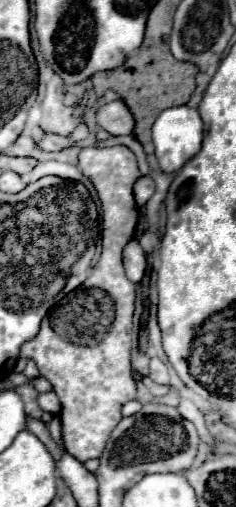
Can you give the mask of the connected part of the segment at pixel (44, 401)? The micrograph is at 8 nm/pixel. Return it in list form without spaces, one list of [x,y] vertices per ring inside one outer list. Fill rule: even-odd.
[[[55,392],[41,394],[41,396],[39,396],[39,406],[41,406],[45,412],[51,412],[51,414],[59,414],[59,410],[61,410],[61,404],[59,404],[59,398],[57,398]]]

